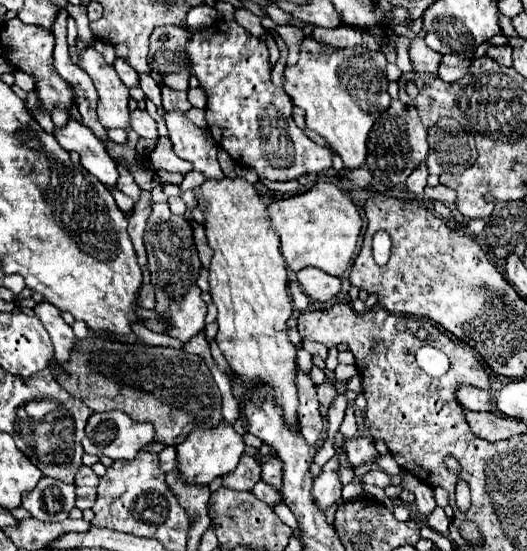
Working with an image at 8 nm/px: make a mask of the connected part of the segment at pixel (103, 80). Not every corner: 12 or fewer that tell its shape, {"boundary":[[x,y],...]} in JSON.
{"boundary":[[95,50],[77,66],[97,88],[105,128],[129,128],[129,88]]}

